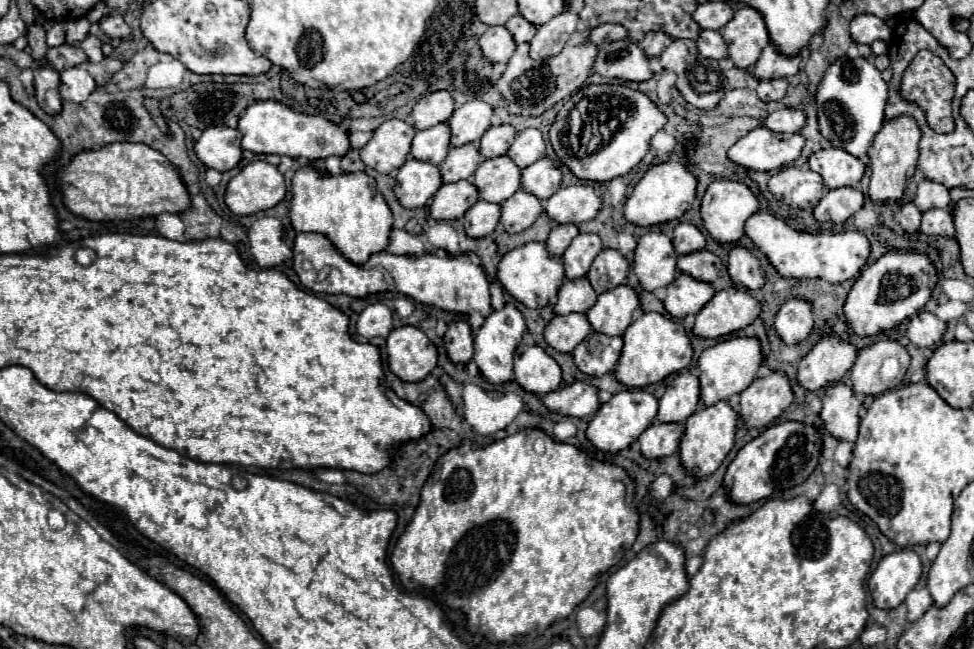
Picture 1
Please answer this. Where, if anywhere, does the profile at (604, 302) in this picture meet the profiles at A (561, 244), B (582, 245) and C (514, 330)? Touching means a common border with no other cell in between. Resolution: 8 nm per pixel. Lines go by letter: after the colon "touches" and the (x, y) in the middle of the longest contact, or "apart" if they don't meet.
A: apart
B: apart
C: apart

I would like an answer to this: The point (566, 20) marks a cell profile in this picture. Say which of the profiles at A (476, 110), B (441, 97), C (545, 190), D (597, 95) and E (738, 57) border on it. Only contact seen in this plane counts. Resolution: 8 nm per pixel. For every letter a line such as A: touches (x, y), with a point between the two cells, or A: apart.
A: apart
B: apart
C: apart
D: apart
E: apart

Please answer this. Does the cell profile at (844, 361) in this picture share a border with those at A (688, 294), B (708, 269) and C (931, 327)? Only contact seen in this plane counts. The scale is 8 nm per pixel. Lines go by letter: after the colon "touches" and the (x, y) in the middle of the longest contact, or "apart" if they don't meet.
A: apart
B: apart
C: apart

